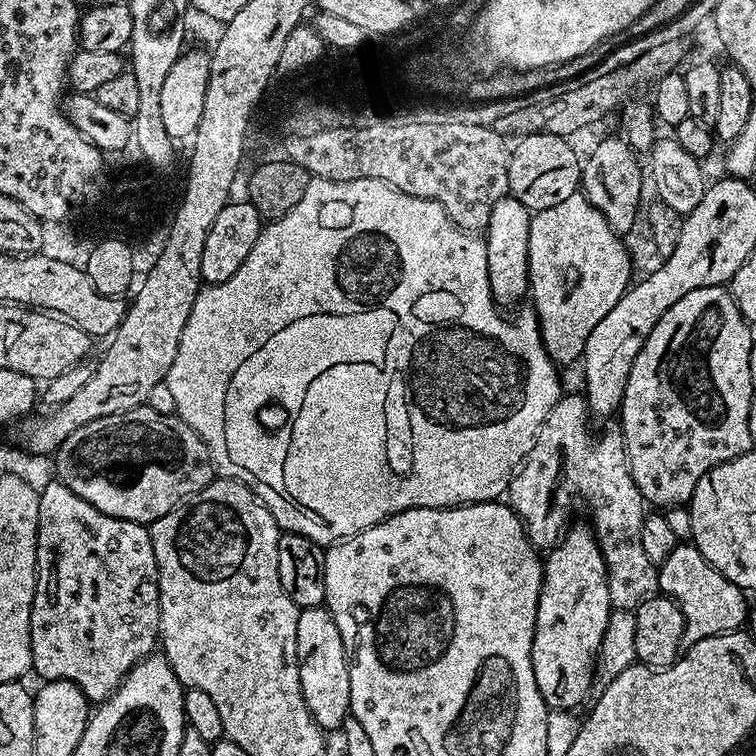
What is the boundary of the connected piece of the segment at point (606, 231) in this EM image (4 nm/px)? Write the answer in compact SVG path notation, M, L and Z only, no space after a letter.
M582 194L533 215L529 230L530 301L540 322L544 349L557 365L577 363L583 357L590 330L614 310L614 302L633 283L632 260L620 240L604 215Z

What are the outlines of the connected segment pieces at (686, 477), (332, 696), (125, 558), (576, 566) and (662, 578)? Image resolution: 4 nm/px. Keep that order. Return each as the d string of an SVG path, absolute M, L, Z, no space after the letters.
M702 286L678 298L658 318L658 326L650 330L650 338L638 350L620 403L618 427L624 435L630 474L649 505L660 510L687 505L702 474L753 451L750 406L754 403L754 382L750 378L750 354L754 344L748 328L751 328L749 321L738 310L727 287Z
M327 607L300 609L296 635L296 661L302 698L310 710L313 722L321 730L339 729L350 716L350 670L342 634Z
M52 478L45 488L39 489L40 505L38 506L38 530L36 531L36 593L30 610L30 630L28 631L28 647L30 649L30 668L37 672L41 681L69 680L89 702L103 702L116 692L117 686L126 678L126 674L138 663L153 655L160 638L160 581L156 574L156 559L152 545L151 531L143 524L135 524L122 518L110 518L110 514L102 514L90 502L78 498L70 486L66 486L58 478Z
M587 523L574 524L547 553L542 590L538 594L532 665L534 682L538 682L538 690L549 709L576 710L594 688L594 669L602 638L608 615L614 611L608 593L608 571L596 534Z
M691 542L677 543L670 558L658 566L658 588L680 605L684 619L685 649L702 642L702 638L710 638L727 632L738 632L745 627L750 615L745 589L739 588L730 578L718 574L706 558L702 558L696 545Z

